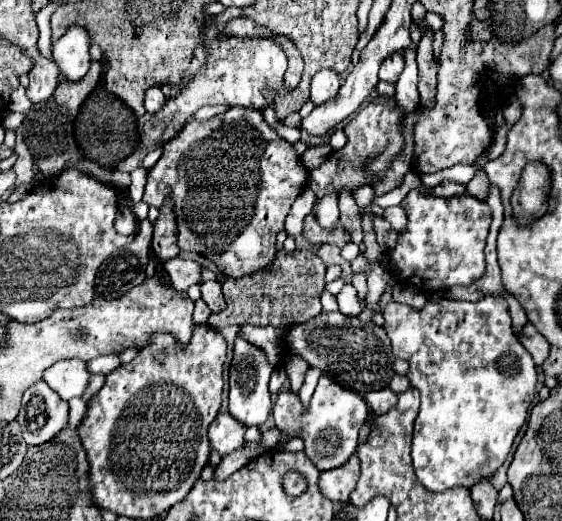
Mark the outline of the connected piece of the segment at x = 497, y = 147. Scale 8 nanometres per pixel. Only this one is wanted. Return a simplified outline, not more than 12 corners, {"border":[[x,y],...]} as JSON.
{"border":[[506,122],[496,131],[488,148],[490,160],[505,150],[509,126]]}

